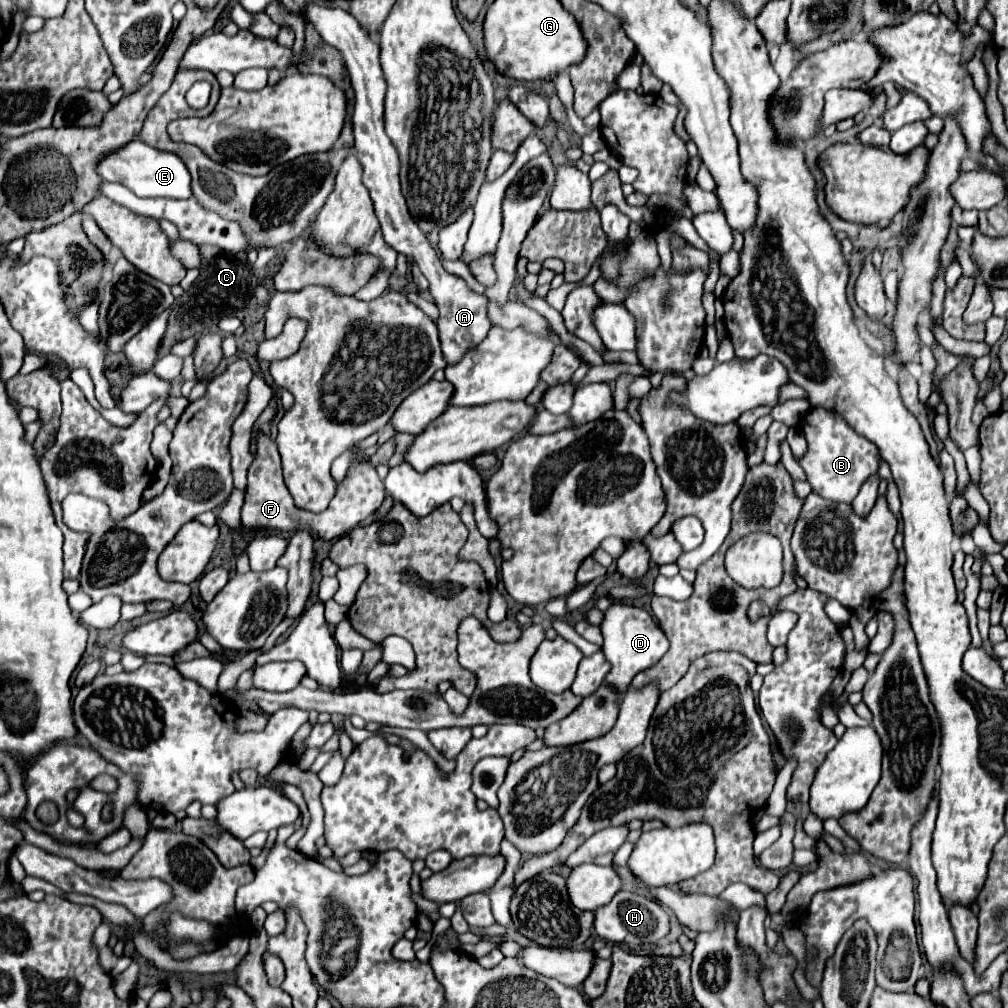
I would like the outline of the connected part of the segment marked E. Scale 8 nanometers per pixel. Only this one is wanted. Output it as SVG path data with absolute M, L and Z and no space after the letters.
M134 140L134 142L126 144L124 148L120 148L118 152L108 154L98 164L98 172L104 180L124 184L140 198L176 198L176 200L180 200L180 198L192 196L192 188L190 188L192 176L190 176L186 164L182 164L182 158L172 152L156 150L148 144L144 144L142 140Z

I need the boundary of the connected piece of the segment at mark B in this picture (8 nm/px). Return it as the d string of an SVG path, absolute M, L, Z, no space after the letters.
M814 408L804 416L804 422L808 424L802 426L808 440L808 452L798 458L798 464L804 468L812 490L826 500L852 502L862 482L878 470L878 448L874 448L864 436L856 434L836 412Z

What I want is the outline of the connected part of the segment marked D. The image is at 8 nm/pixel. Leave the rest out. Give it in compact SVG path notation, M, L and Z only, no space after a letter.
M612 602L608 606L608 610L604 610L604 620L600 624L600 630L604 636L604 646L602 646L604 656L612 664L612 670L606 676L606 682L616 686L620 692L622 692L622 688L626 690L630 686L632 678L638 672L660 662L660 658L668 650L668 640L666 640L664 632L658 628L658 624L654 622L654 618L646 610L636 608L636 606Z

